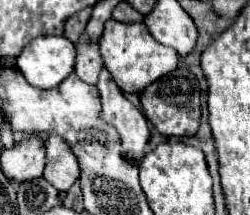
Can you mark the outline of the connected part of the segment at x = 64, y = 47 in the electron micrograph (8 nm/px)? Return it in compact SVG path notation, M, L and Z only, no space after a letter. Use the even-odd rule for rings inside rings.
M64 36L34 38L18 56L18 68L26 82L38 90L56 88L74 70L76 50Z

